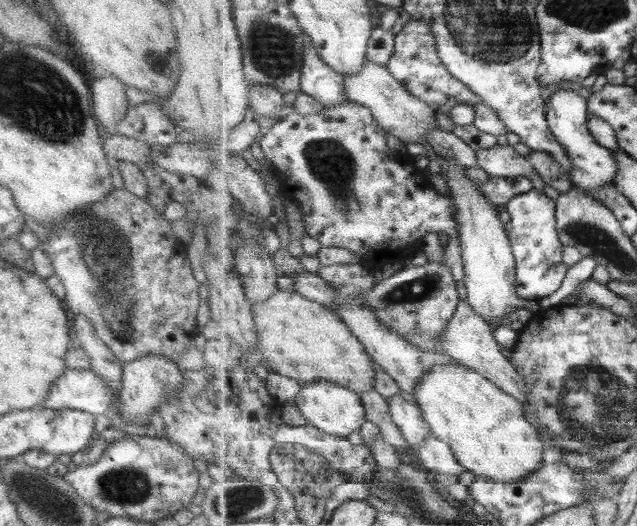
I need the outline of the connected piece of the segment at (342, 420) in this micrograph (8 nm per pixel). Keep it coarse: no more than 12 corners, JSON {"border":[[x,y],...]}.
{"border":[[333,381],[303,384],[309,424],[344,438],[368,421],[361,395]]}

